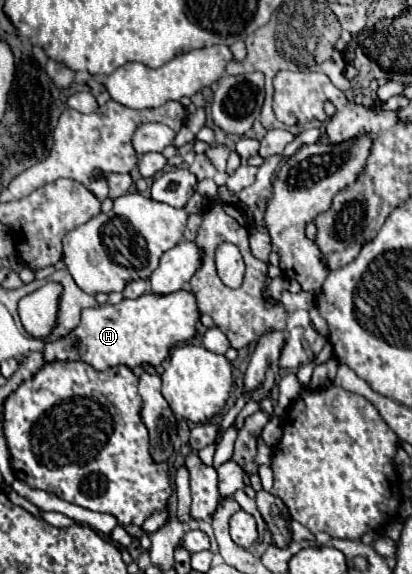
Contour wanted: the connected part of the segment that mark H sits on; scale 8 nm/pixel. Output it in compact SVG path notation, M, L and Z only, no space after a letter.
M175 291L169 295L145 293L137 299L123 299L119 305L101 305L81 311L81 323L63 339L47 341L41 355L51 361L83 361L95 371L107 371L109 367L127 365L129 369L149 363L159 367L169 355L171 345L189 341L195 335L199 321L199 309L195 297L189 291Z

